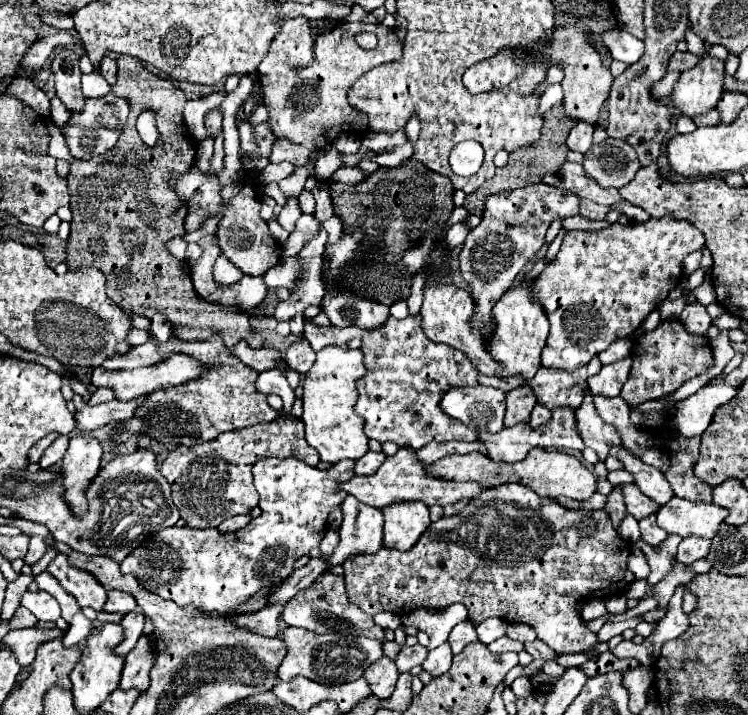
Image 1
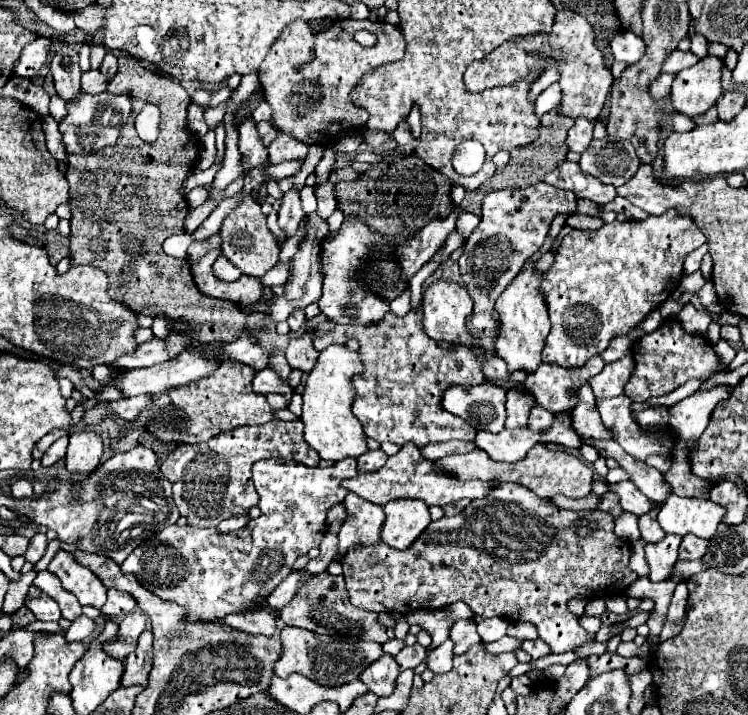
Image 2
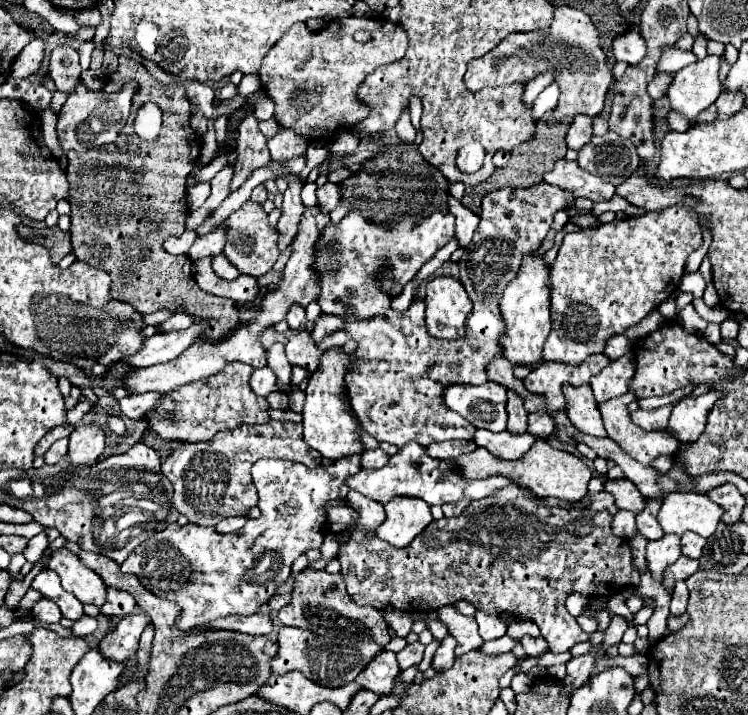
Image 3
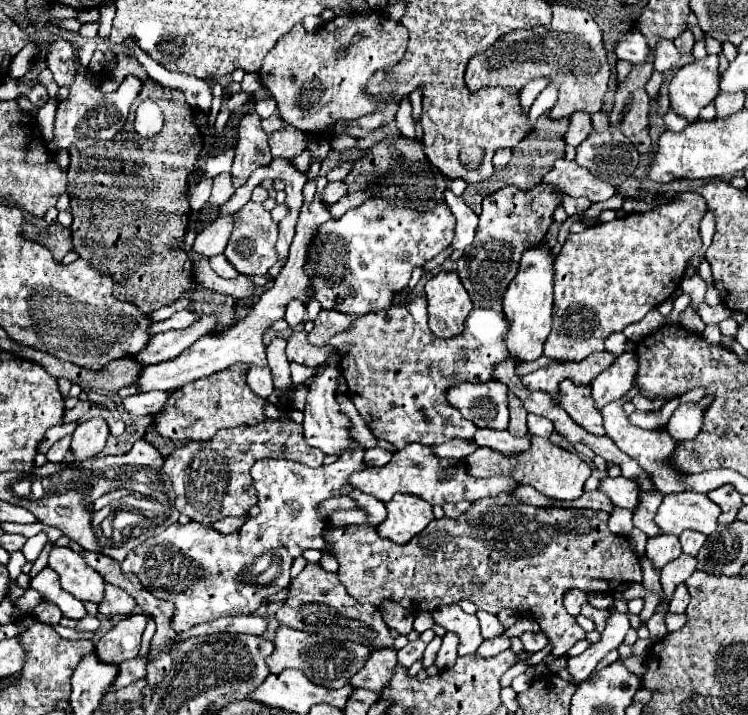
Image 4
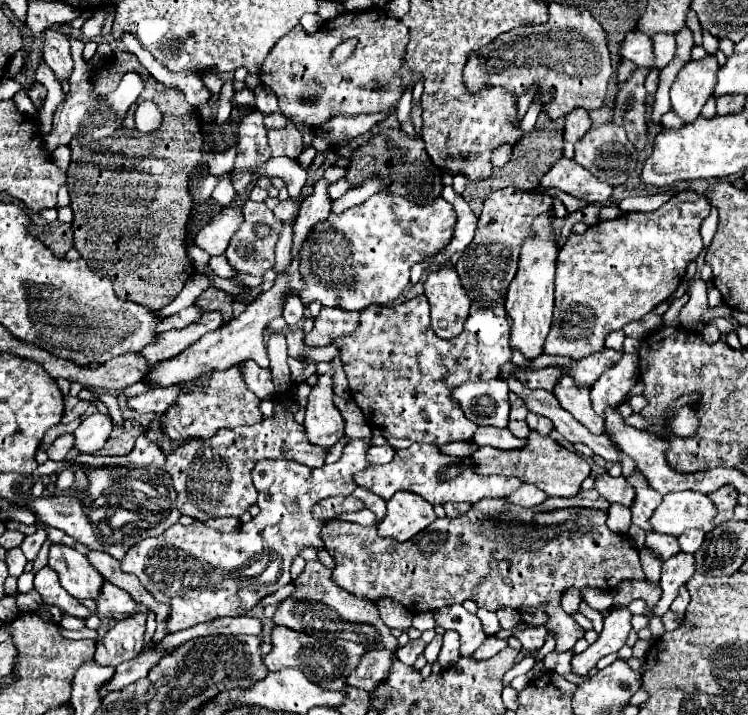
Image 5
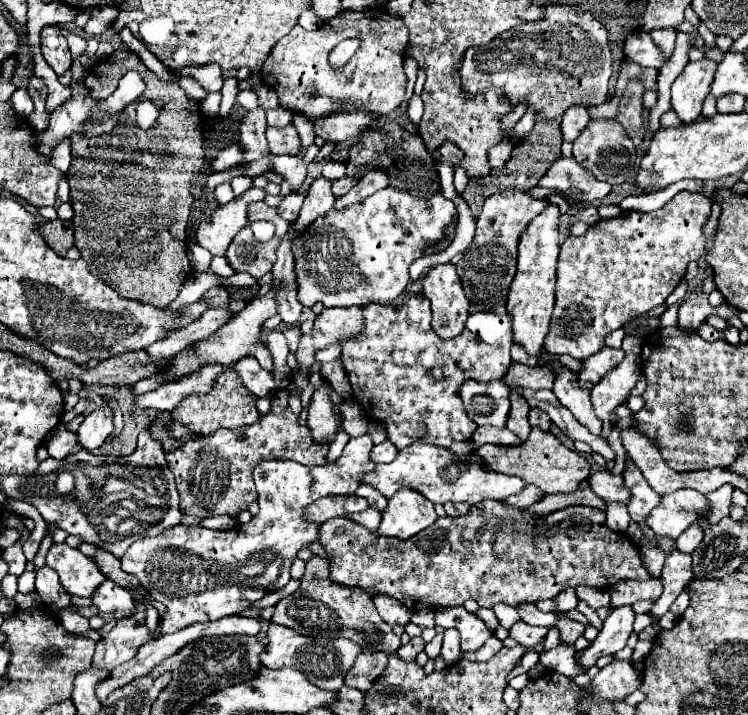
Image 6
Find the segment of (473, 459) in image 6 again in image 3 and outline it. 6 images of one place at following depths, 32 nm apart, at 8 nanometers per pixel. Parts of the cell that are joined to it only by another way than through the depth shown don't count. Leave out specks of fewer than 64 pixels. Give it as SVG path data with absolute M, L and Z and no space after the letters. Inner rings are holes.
M408 442L404 448L398 450L398 454L390 456L386 466L382 466L378 470L360 470L356 476L348 478L344 484L380 504L386 504L396 496L410 496L410 498L424 500L430 506L434 506L434 504L442 506L448 502L458 502L462 498L480 500L480 498L490 496L496 490L504 488L506 484L510 484L510 480L506 480L502 476L494 476L494 478L486 478L486 480L466 480L466 478L462 478L462 474L456 468L448 466L444 460L430 458L426 454L426 448L422 448L420 444Z

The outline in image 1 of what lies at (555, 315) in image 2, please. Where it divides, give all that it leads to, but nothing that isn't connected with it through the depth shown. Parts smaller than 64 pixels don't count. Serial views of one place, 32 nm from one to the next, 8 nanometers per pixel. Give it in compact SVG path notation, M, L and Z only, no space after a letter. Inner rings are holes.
M670 214L656 220L656 218L650 218L648 222L628 222L626 226L622 226L620 222L612 224L610 228L604 228L604 230L598 230L598 232L578 232L578 230L572 230L572 232L566 232L564 234L564 242L560 246L560 252L558 256L554 258L554 262L550 262L544 272L534 280L534 300L538 300L538 304L542 304L548 320L550 320L550 336L546 340L546 348L542 352L542 366L546 368L558 368L558 370L576 370L584 364L588 364L596 354L600 354L602 350L606 350L614 340L618 338L628 338L632 332L636 332L640 328L640 324L644 322L644 318L658 308L660 302L664 302L668 298L668 292L672 288L676 288L682 280L682 260L694 252L694 250L700 250L704 246L704 236L698 228L694 228L692 224L684 222L684 220L674 220Z

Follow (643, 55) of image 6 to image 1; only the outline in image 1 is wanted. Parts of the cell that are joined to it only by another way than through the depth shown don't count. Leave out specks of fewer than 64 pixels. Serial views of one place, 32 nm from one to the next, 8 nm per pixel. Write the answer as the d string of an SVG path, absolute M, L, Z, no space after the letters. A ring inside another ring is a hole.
M614 28L614 30L606 30L600 34L604 46L610 50L612 58L614 60L620 60L624 64L634 64L640 60L642 52L644 52L644 42L634 38L632 34L620 30L620 28Z

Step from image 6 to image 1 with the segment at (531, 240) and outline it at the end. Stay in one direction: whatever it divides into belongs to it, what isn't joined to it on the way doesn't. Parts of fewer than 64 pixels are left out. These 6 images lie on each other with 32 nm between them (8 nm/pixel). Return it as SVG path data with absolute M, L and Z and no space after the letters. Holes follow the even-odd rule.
M518 280L518 284L514 288L510 288L492 308L492 334L484 340L486 350L490 352L490 356L502 364L502 374L498 378L508 380L512 376L522 376L524 382L530 380L538 368L540 368L540 352L546 344L548 338L548 318L542 310L540 304L536 304L530 298L530 290L532 290L532 282L524 282Z

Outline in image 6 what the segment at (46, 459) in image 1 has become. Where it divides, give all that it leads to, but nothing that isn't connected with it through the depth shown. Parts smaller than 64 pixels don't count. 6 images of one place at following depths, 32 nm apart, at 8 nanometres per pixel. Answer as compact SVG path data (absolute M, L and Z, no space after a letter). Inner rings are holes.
M62 428L62 430L58 430L58 432L52 436L52 440L48 442L46 448L48 448L50 458L62 460L62 458L66 458L66 456L76 448L76 442L78 442L76 434Z

